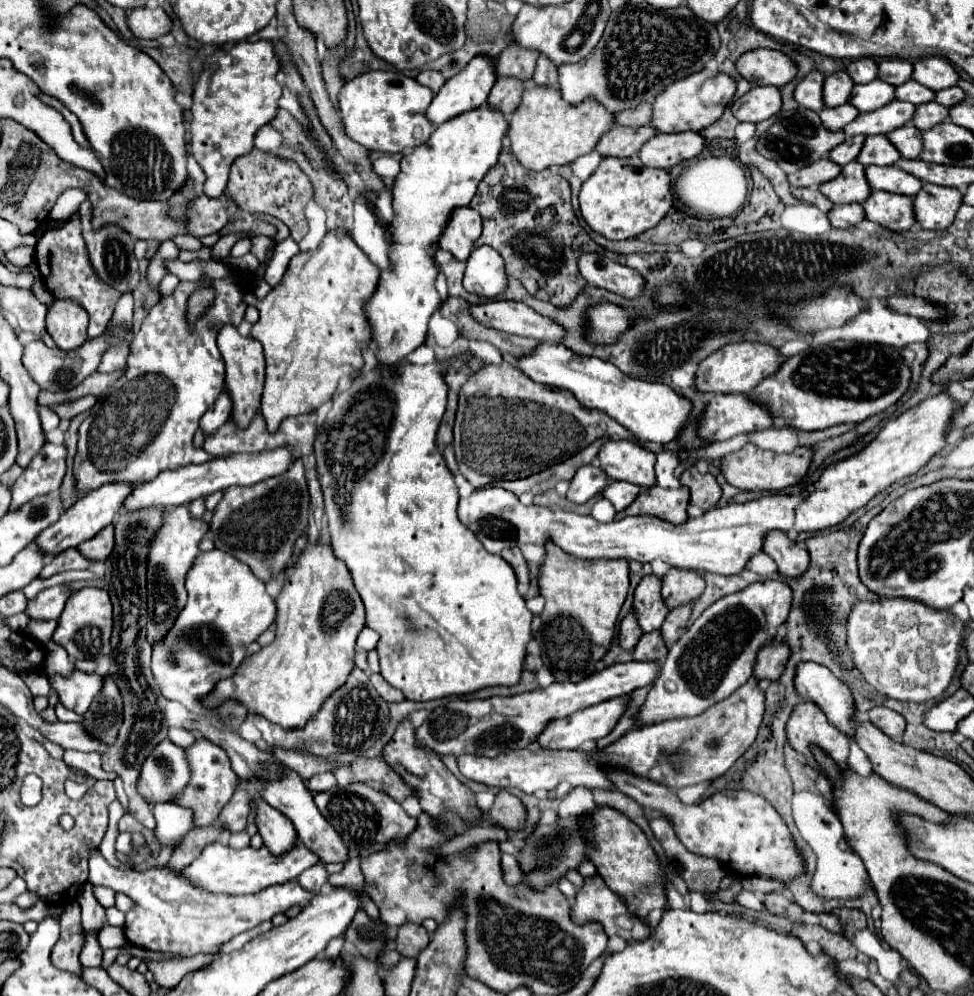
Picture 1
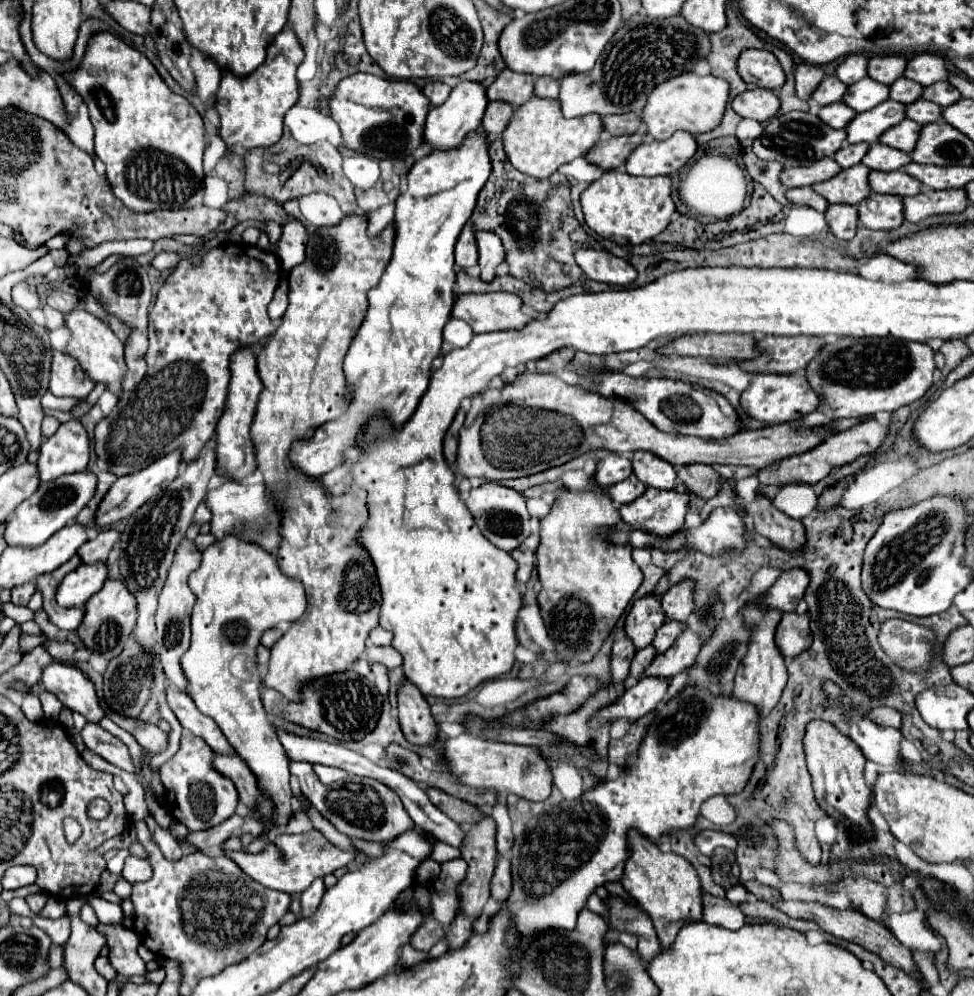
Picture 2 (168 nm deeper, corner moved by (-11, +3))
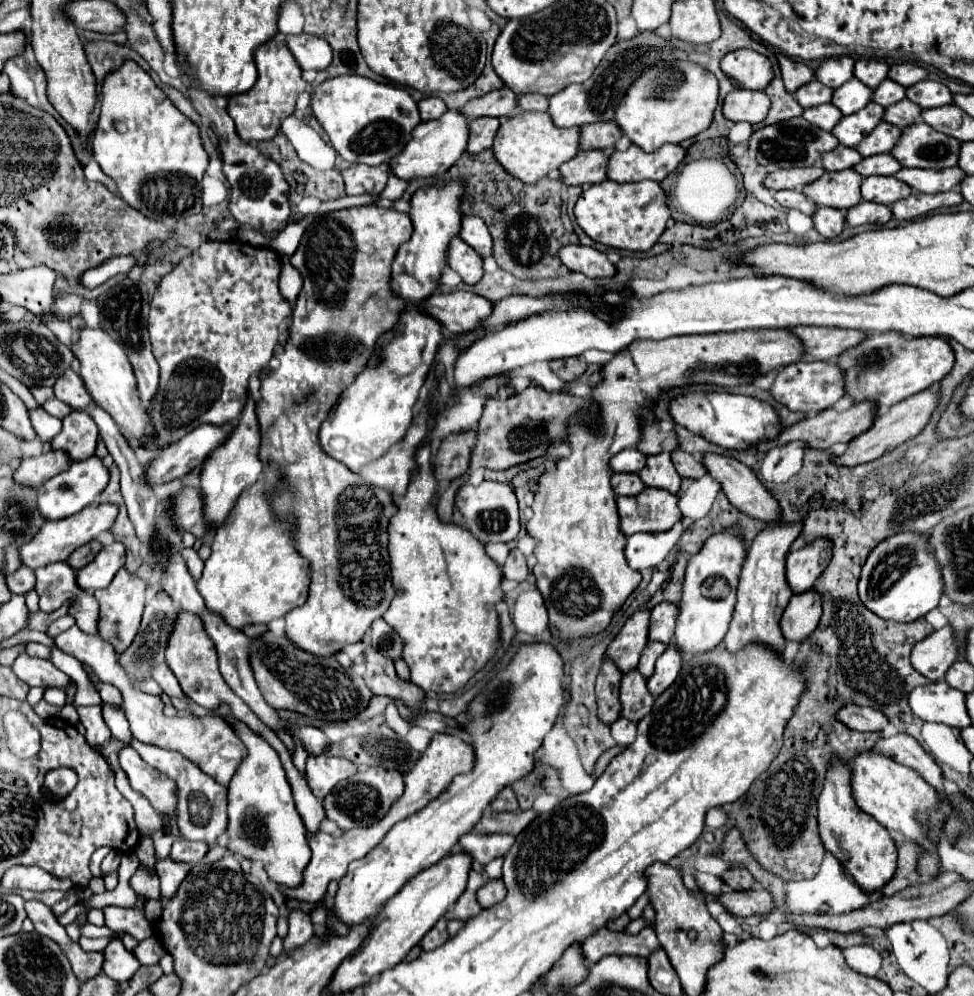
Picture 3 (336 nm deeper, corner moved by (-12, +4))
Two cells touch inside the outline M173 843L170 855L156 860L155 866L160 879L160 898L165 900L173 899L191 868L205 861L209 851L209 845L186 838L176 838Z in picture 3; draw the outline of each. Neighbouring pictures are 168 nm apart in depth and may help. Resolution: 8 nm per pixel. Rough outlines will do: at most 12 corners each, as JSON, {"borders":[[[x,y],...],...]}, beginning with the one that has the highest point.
{"borders":[[[176,838],[167,857],[181,864],[201,864],[209,845]],[[156,860],[160,898],[173,899],[191,868]]]}

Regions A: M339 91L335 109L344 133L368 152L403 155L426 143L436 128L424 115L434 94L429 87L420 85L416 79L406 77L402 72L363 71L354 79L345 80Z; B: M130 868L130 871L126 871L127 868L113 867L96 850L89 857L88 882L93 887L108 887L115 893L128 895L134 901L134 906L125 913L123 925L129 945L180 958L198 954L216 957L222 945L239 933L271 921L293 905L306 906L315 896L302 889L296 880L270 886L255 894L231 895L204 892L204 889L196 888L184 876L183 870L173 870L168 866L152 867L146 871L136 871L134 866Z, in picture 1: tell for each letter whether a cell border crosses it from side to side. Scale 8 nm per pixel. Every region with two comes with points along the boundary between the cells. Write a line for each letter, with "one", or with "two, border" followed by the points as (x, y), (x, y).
A: one
B: one

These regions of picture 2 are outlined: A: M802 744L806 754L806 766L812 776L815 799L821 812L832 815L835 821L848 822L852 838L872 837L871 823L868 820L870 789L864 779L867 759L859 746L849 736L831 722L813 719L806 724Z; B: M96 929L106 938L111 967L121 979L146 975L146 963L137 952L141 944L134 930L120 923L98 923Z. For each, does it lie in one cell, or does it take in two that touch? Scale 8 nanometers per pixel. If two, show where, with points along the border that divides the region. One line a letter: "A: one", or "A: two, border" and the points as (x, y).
A: one
B: one

